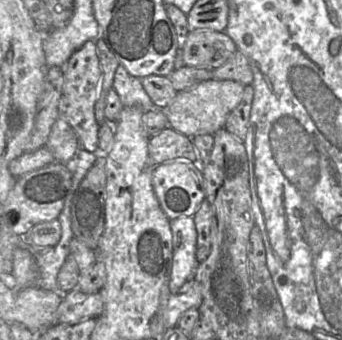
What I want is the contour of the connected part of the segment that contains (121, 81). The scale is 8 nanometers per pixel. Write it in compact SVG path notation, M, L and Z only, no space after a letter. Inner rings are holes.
M121 64L115 72L112 89L118 94L124 106L134 106L143 112L161 110L144 90L141 79L130 75Z

